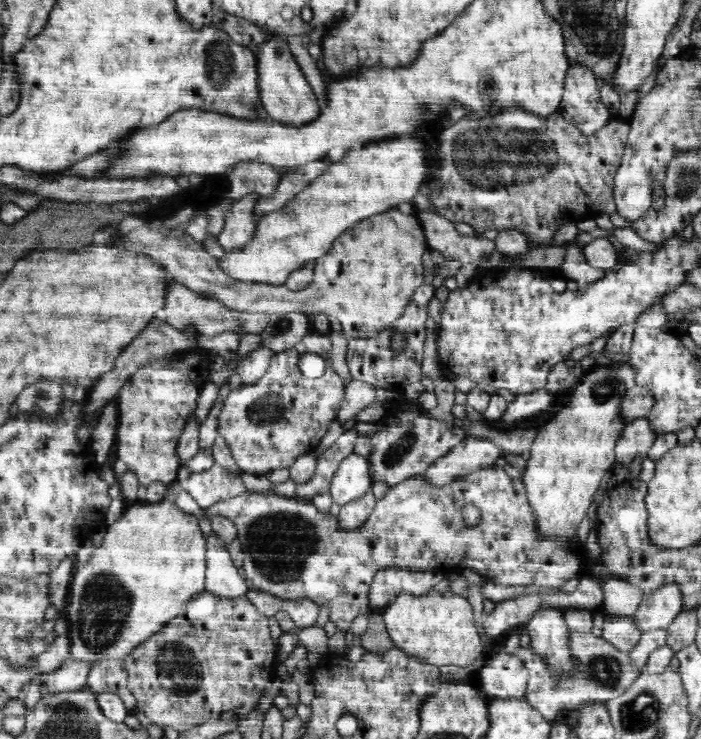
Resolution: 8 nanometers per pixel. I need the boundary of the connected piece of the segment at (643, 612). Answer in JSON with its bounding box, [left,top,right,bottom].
[629,585,681,633]

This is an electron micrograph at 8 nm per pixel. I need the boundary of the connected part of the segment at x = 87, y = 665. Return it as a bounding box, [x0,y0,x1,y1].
[46,659,94,693]

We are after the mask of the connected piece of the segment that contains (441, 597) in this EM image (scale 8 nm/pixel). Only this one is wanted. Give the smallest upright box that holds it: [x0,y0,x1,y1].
[383,588,482,667]

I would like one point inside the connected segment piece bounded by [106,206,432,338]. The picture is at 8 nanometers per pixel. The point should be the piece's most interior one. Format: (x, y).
(380, 258)

